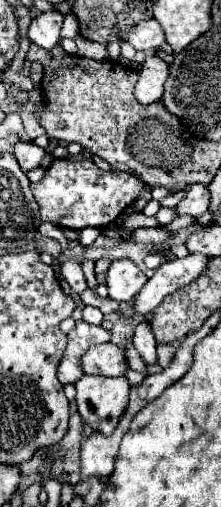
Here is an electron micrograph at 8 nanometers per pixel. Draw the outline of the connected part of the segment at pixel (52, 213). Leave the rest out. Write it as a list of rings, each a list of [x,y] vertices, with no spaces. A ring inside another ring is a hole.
[[[53,160],[41,182],[31,184],[35,202],[41,206],[41,220],[61,228],[81,230],[87,226],[105,228],[131,206],[141,190],[151,190],[139,178],[125,172],[103,172],[91,160]]]

